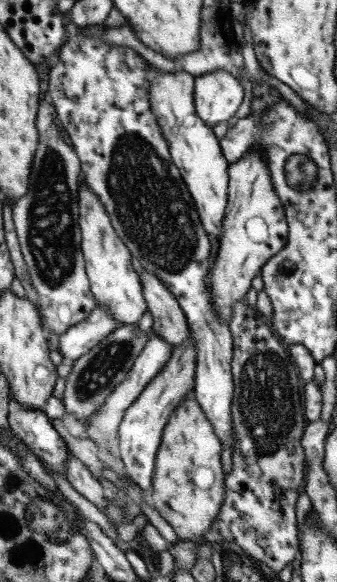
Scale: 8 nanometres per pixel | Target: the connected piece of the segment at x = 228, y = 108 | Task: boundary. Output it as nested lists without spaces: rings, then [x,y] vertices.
[[[224,70],[194,77],[193,91],[194,110],[210,128],[221,120],[231,118],[243,100],[243,88],[239,80]]]

